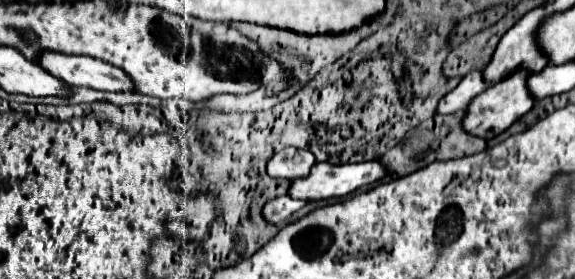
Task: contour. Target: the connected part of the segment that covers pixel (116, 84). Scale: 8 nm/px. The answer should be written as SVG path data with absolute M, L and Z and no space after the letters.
M42 51L36 63L52 77L68 83L82 85L100 91L132 91L132 79L122 69L106 65L100 59L86 55L62 55L54 51Z

